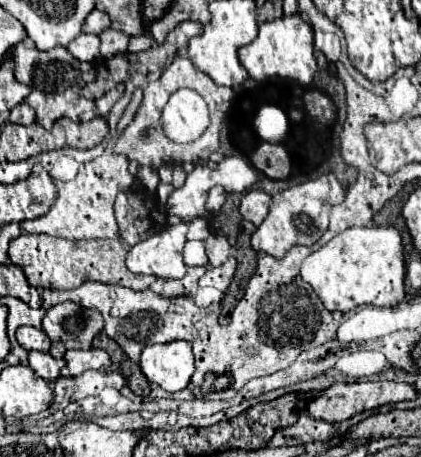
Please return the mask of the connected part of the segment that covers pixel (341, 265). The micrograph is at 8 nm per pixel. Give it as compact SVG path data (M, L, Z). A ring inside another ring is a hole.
M349 227L303 261L301 277L313 287L327 311L347 313L363 303L395 307L405 299L401 235L395 227Z

